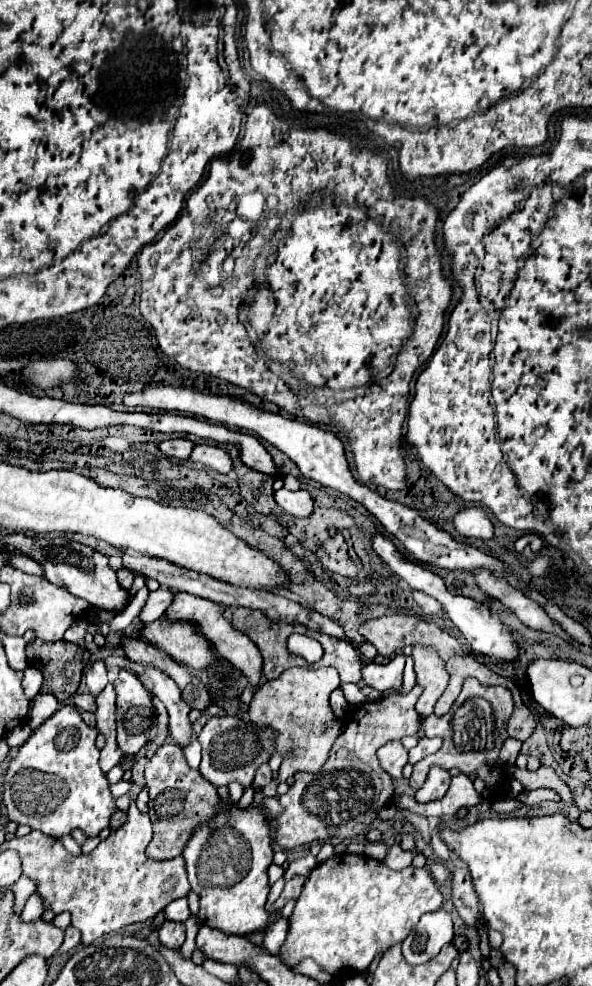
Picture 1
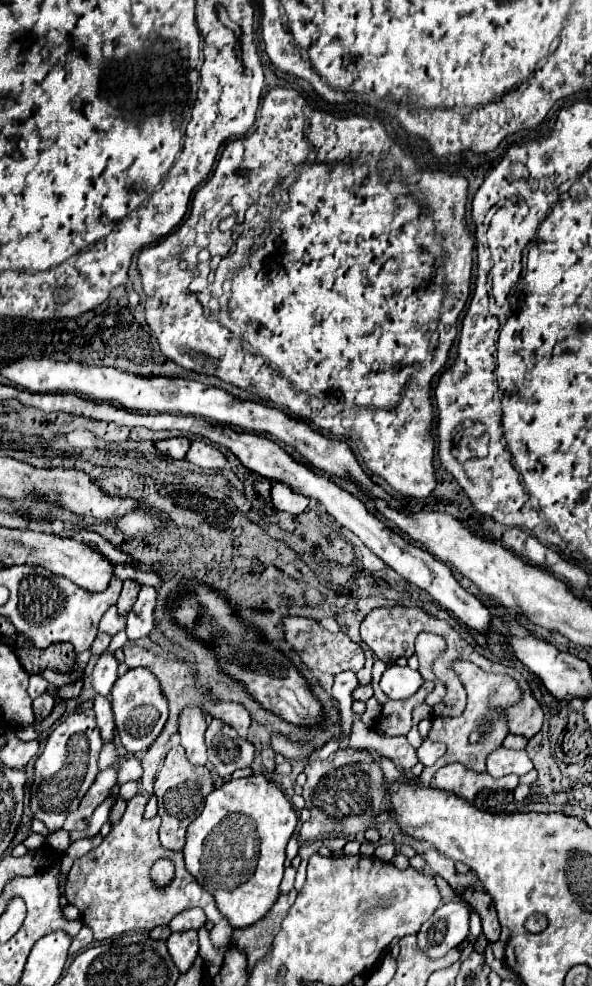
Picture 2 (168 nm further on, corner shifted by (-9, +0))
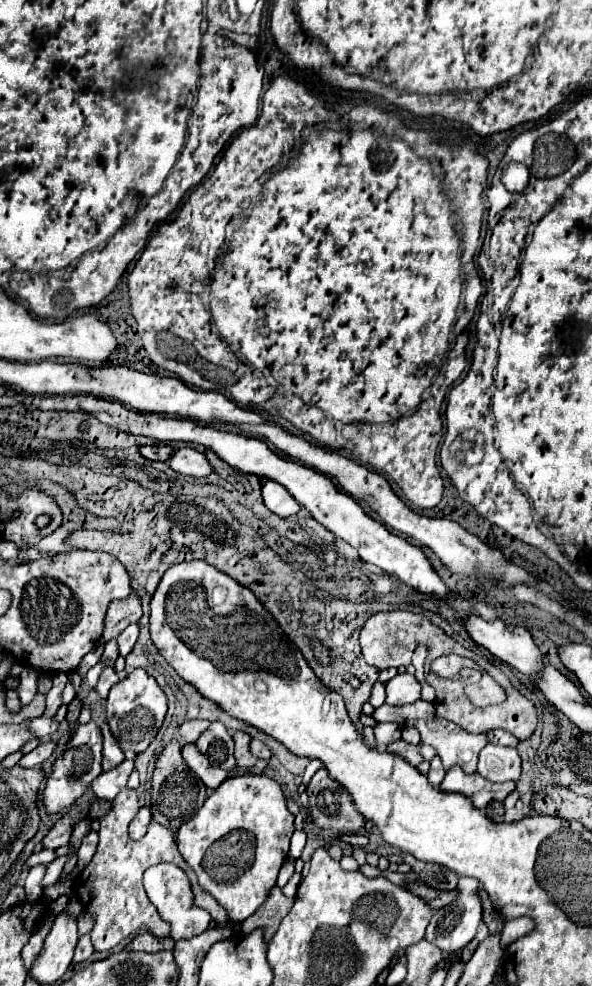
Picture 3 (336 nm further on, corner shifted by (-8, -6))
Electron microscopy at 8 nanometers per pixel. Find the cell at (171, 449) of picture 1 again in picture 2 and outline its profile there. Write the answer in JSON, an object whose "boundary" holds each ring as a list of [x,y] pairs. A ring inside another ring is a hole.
{"boundary":[[[170,438],[170,440],[158,440],[158,442],[154,442],[154,446],[170,458],[184,458],[190,448],[190,440],[188,438]]]}

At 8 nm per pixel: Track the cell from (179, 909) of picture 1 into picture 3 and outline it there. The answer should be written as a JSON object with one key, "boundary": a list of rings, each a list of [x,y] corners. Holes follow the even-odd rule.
{"boundary":[[[161,862],[157,866],[151,866],[151,868],[145,870],[143,884],[145,884],[145,892],[147,892],[149,900],[153,902],[153,906],[161,914],[161,918],[165,922],[169,922],[169,926],[171,926],[171,938],[173,940],[193,938],[197,934],[203,934],[209,928],[211,916],[209,916],[209,912],[193,906],[189,880],[187,880],[185,872],[179,866],[173,866],[173,864],[167,864],[167,862]]]}

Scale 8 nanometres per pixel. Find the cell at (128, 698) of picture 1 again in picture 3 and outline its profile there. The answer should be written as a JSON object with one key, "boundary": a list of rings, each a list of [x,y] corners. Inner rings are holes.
{"boundary":[[[143,668],[133,670],[125,680],[117,682],[107,696],[107,722],[109,728],[119,742],[123,752],[139,754],[149,748],[153,738],[157,736],[167,714],[167,696],[159,688],[157,680],[149,676]]]}

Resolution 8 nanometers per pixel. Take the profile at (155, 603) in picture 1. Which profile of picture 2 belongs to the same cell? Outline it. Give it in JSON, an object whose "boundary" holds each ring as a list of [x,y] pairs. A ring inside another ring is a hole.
{"boundary":[[[142,586],[138,600],[126,618],[128,640],[138,640],[138,638],[144,638],[152,632],[152,628],[154,628],[154,604],[156,604],[154,588]]]}

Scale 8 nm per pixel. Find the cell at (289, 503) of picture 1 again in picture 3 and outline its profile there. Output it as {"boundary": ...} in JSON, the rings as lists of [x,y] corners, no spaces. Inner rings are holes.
{"boundary":[[[265,480],[265,484],[263,484],[263,502],[271,512],[275,512],[281,518],[297,516],[301,510],[297,500],[281,484],[277,484],[273,480]]]}

